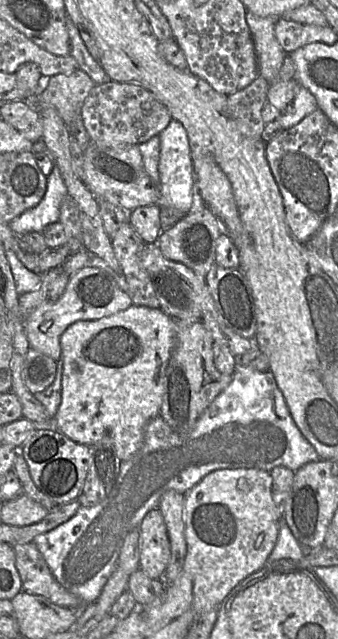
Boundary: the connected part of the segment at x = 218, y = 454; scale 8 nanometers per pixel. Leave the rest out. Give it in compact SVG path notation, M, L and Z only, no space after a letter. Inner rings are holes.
M235 364L235 372L233 374L231 382L205 409L202 415L198 418L191 432L187 434L177 434L169 427L169 425L165 422L161 415L158 415L155 418L153 418L146 427L143 443L139 451L131 459L121 461L119 475L108 497L104 501L95 506L81 506L69 520L46 533L36 536L32 542L36 545L40 553L43 555L55 579L66 590L79 597L84 604L91 604L99 597L103 586L107 582L114 568L117 566L117 559L120 553L120 548L123 544L125 537L130 531L139 528L144 516L150 510L155 508L158 509L160 499L166 491L174 490L181 494L186 494L207 474L218 469L261 469L270 472L276 466L283 466L295 472L306 463L317 461L318 459L320 458L315 448L303 436L303 434L297 427L296 423L294 422L288 409L288 406L285 402L285 399L283 397L283 394L277 386L273 373L269 370L261 372L250 367L243 367Z

